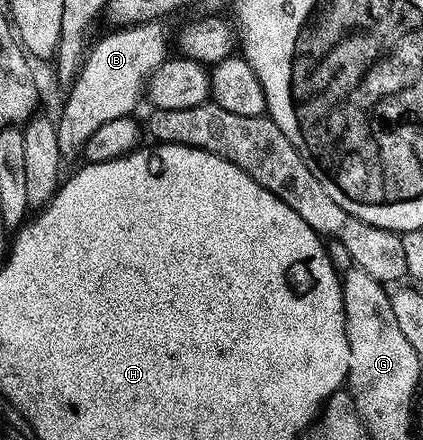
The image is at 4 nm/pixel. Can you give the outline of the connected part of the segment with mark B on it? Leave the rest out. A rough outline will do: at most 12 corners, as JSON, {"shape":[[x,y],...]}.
{"shape":[[149,20],[90,47],[55,122],[64,161],[135,112],[168,59]]}

